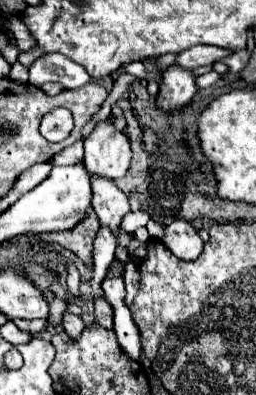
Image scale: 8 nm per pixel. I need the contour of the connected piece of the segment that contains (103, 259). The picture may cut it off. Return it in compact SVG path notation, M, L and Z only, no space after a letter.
M102 227L96 235L96 241L94 241L94 275L90 279L94 299L100 299L104 295L102 281L104 281L104 277L106 277L106 273L114 261L114 249L116 247L118 247L118 243L114 243L114 235L110 235L110 231L106 231Z

